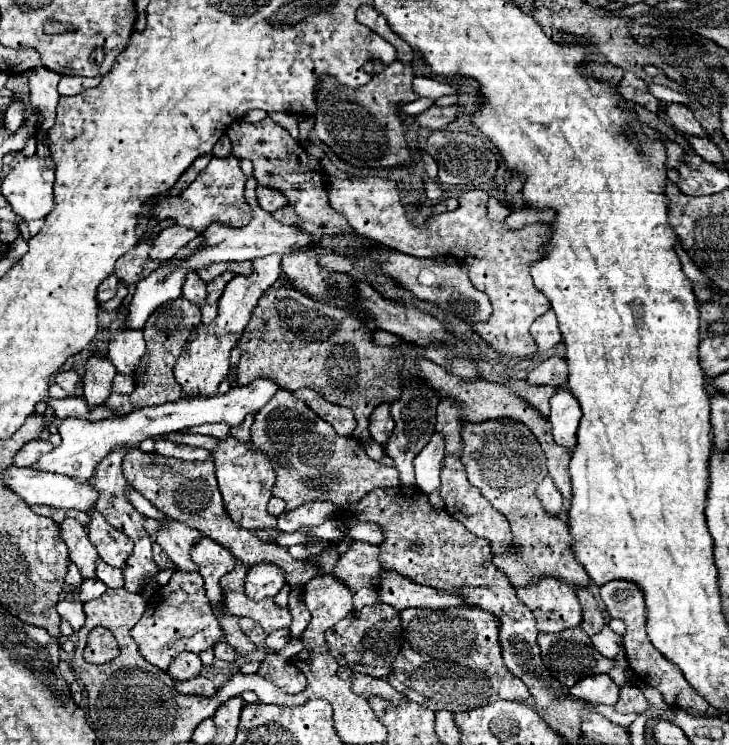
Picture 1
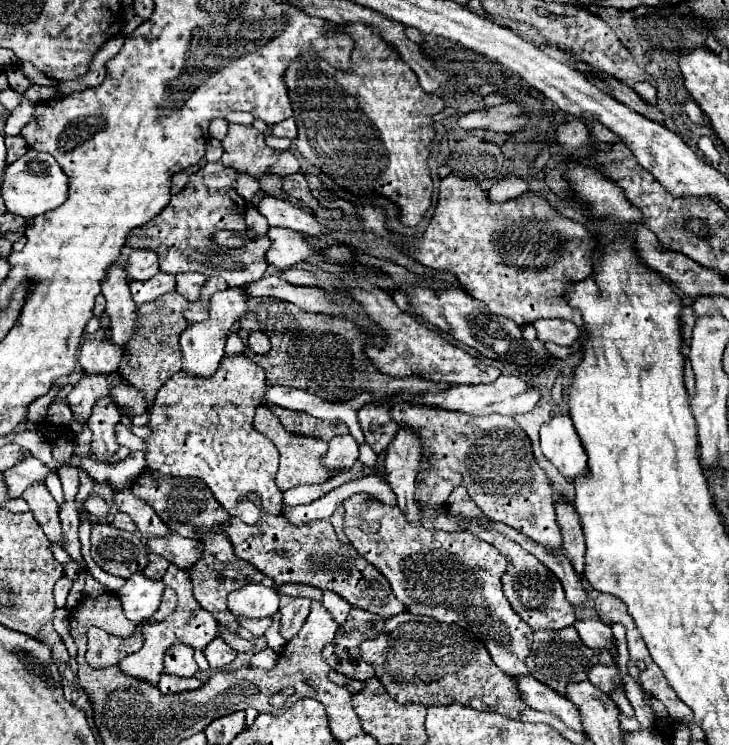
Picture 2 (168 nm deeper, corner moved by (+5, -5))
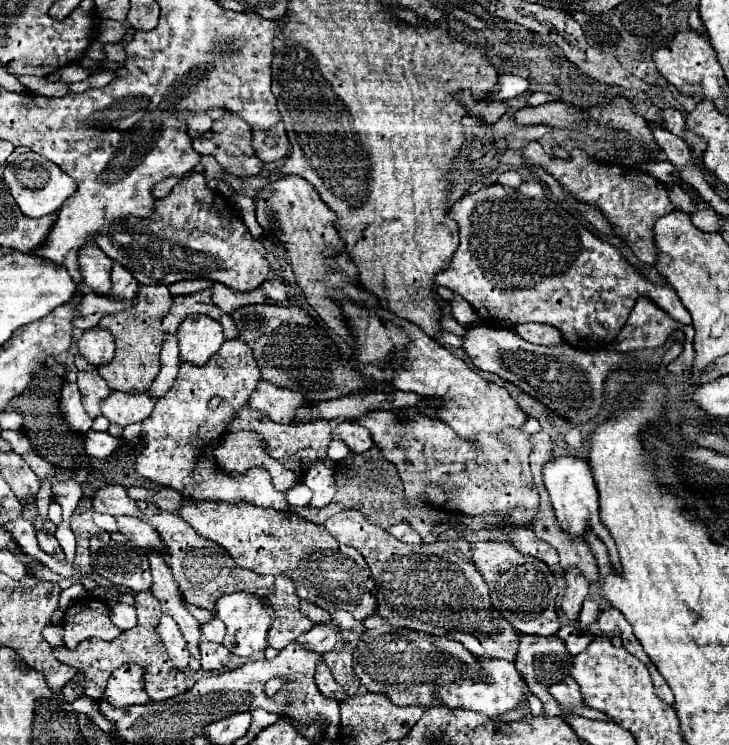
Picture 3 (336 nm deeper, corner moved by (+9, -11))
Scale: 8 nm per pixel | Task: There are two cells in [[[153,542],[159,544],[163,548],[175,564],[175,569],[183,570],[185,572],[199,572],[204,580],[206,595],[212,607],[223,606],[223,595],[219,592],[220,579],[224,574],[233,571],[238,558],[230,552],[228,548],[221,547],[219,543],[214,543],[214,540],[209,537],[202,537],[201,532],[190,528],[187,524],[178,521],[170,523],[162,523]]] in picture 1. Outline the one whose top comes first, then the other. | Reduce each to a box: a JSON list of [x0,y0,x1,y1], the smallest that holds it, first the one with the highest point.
[[153,521,202,572],[192,537,238,607]]

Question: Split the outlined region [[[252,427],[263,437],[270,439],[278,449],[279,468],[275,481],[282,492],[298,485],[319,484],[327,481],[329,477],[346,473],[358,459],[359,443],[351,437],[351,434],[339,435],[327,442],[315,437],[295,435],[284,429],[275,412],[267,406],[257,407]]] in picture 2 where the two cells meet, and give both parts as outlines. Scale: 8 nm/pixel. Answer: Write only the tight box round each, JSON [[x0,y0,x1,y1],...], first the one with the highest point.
[[252,406,329,492],[322,434,359,477]]

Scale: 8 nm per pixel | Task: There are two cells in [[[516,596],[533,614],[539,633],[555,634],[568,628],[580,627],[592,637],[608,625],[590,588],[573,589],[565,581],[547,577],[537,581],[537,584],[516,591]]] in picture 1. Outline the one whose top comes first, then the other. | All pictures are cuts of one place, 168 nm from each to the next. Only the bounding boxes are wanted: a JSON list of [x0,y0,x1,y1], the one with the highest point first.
[[516,577,582,634],[576,588,608,637]]

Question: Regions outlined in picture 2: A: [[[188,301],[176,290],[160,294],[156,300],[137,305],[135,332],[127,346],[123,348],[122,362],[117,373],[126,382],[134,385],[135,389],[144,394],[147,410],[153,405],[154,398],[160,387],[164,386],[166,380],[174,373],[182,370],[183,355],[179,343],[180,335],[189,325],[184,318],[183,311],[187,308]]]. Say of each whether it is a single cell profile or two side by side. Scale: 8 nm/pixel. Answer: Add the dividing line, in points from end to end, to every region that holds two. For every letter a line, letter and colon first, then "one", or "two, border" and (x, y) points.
A: one

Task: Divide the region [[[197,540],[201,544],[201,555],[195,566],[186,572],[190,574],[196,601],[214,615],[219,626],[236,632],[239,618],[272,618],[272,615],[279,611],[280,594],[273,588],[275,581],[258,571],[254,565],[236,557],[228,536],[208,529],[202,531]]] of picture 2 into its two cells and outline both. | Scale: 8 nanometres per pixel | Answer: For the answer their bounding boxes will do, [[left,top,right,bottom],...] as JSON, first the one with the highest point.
[[186,529,275,632],[226,582,279,619]]

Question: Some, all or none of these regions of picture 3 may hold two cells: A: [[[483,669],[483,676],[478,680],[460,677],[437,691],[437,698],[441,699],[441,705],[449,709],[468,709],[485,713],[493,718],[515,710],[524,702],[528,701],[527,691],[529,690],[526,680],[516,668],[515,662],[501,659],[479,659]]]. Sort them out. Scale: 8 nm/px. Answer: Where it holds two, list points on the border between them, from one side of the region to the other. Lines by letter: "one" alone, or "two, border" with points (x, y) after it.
A: one

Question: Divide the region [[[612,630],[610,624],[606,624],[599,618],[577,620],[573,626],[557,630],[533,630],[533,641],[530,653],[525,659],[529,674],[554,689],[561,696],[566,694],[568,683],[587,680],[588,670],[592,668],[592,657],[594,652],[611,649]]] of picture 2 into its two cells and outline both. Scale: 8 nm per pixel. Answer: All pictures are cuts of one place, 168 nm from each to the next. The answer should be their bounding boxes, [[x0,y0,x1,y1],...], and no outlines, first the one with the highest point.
[[573,618,612,651],[525,626,594,696]]

